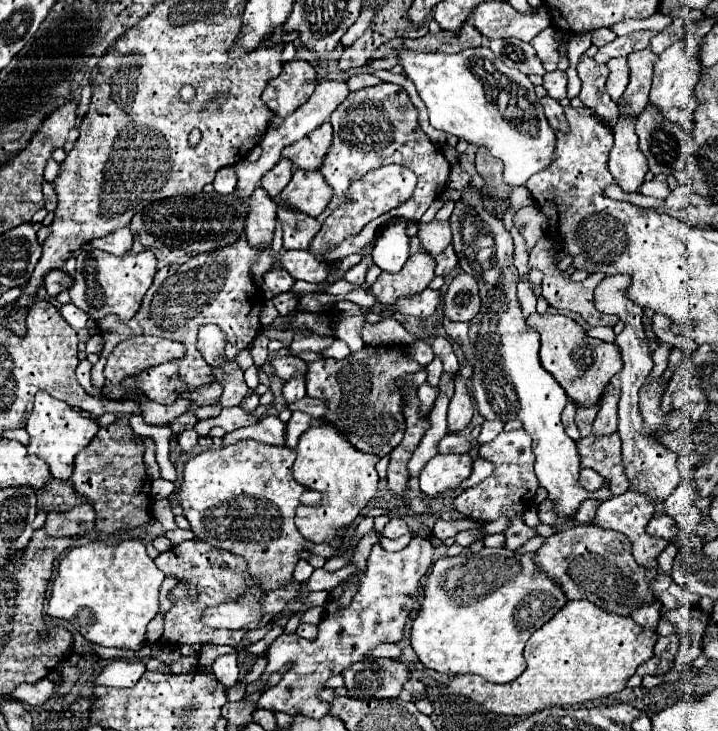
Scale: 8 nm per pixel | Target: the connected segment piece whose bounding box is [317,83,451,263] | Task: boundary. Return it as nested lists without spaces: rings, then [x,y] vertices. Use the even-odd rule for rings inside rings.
[[[379,83],[375,87],[367,87],[367,89],[349,93],[349,99],[345,99],[331,113],[331,125],[333,125],[333,145],[321,165],[321,175],[333,189],[333,197],[331,197],[327,209],[317,217],[319,223],[323,223],[337,205],[341,205],[341,201],[343,201],[341,197],[345,197],[349,185],[373,169],[379,169],[389,163],[399,163],[399,165],[409,167],[417,175],[419,183],[413,193],[413,199],[409,199],[407,203],[395,207],[393,211],[377,217],[375,221],[367,223],[363,227],[363,237],[347,239],[341,245],[329,249],[329,255],[325,255],[327,263],[339,261],[351,253],[357,253],[365,245],[369,245],[375,239],[377,231],[381,227],[385,227],[391,219],[419,221],[419,217],[427,211],[427,207],[445,191],[445,187],[447,187],[445,183],[447,183],[449,171],[451,171],[451,163],[441,153],[437,153],[437,147],[421,131],[421,127],[417,123],[417,109],[409,101],[407,93],[395,83]],[[395,113],[403,115],[403,123],[395,123]]]

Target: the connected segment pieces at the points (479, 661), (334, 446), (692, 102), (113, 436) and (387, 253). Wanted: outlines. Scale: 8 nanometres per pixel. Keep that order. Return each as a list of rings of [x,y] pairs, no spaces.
[[[483,547],[479,553],[461,553],[457,557],[439,557],[433,563],[425,583],[425,597],[421,611],[411,629],[411,647],[419,661],[439,673],[463,675],[475,673],[491,683],[511,683],[525,671],[523,647],[533,631],[543,627],[561,607],[567,597],[557,583],[537,571],[533,553],[517,555],[505,547]]]
[[[315,421],[299,439],[293,477],[303,487],[323,493],[323,499],[317,507],[301,505],[297,509],[295,525],[299,533],[313,543],[327,543],[331,547],[339,547],[339,543],[333,541],[343,537],[343,529],[361,515],[361,511],[373,501],[377,493],[377,461],[377,455],[365,455],[357,451],[341,433],[337,433],[333,425]]]
[[[687,33],[679,43],[675,43],[665,53],[661,53],[661,61],[655,65],[655,71],[653,71],[653,87],[651,87],[649,99],[651,99],[651,105],[655,105],[659,111],[663,111],[663,115],[671,107],[689,109],[689,111],[697,109],[695,85],[699,81],[701,63],[695,57],[695,49],[699,49],[699,45],[701,45],[701,39],[695,39],[691,33]]]
[[[123,415],[115,419],[109,427],[101,427],[99,433],[93,437],[91,445],[77,455],[75,471],[71,475],[71,485],[75,493],[93,505],[97,515],[95,527],[105,535],[115,535],[135,527],[145,527],[153,519],[151,479],[147,477],[143,465],[145,447],[133,441],[135,435],[131,431],[129,417],[131,415]]]
[[[393,221],[375,241],[373,263],[385,273],[397,273],[409,259],[409,237],[405,235],[405,221]]]

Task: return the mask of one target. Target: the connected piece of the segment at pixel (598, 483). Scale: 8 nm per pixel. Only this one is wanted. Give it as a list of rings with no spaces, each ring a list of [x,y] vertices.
[[[581,469],[581,479],[579,481],[581,481],[583,489],[587,489],[587,491],[597,491],[605,483],[605,479],[601,475],[597,475],[593,469]]]

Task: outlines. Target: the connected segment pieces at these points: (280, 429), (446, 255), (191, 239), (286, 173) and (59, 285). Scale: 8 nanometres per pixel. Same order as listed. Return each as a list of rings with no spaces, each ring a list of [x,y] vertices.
[[[263,417],[251,427],[227,433],[223,438],[223,445],[235,444],[243,439],[255,439],[267,445],[285,445],[285,423],[277,417]]]
[[[449,245],[443,253],[435,255],[435,263],[437,263],[437,267],[435,267],[435,275],[441,275],[441,277],[449,275],[449,273],[455,269],[455,265],[457,265],[457,255],[455,255],[453,247]]]
[[[215,191],[199,193],[193,197],[179,195],[149,203],[141,213],[133,217],[129,225],[135,237],[131,253],[149,249],[157,251],[157,259],[165,265],[187,263],[193,255],[217,251],[221,247],[229,247],[229,243],[235,243],[245,231],[245,211],[247,203],[237,193],[221,195]]]
[[[283,157],[283,159],[261,179],[261,187],[269,193],[271,199],[275,199],[275,197],[285,189],[285,185],[287,185],[289,179],[291,179],[291,175],[293,175],[293,163]]]
[[[53,271],[45,277],[45,289],[49,297],[57,297],[61,291],[67,291],[73,285],[73,279],[65,271]]]

